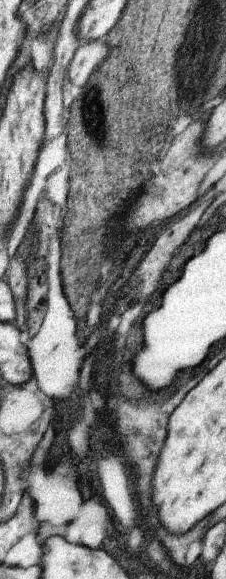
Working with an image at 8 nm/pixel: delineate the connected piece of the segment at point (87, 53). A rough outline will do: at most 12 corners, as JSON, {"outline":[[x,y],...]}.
{"outline":[[110,35],[79,45],[68,66],[83,86],[111,50]]}

